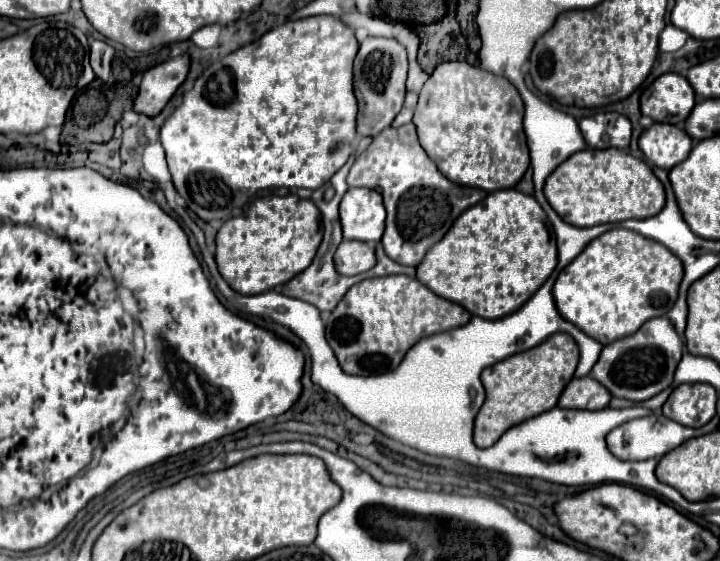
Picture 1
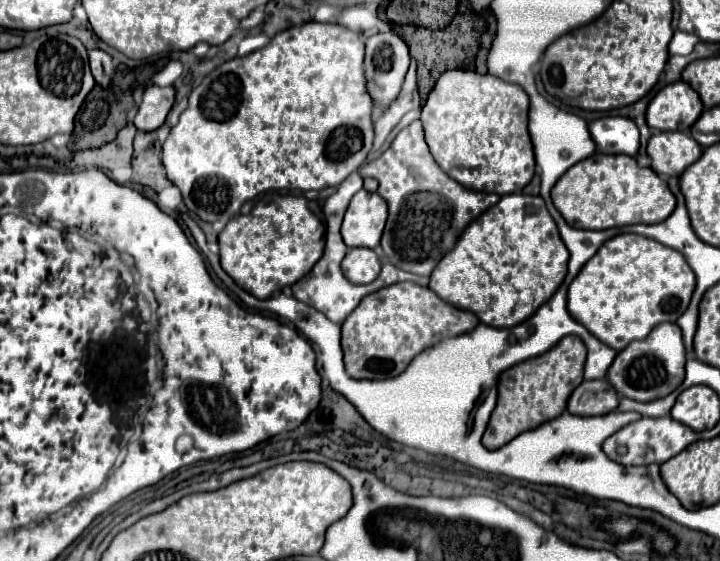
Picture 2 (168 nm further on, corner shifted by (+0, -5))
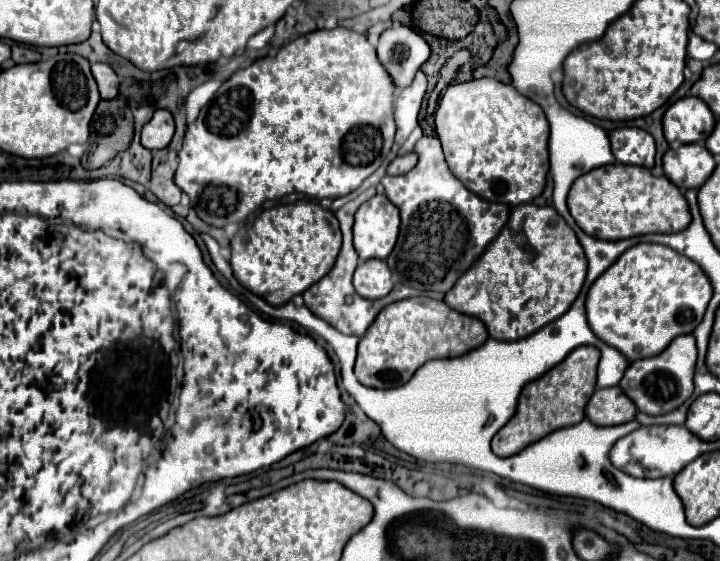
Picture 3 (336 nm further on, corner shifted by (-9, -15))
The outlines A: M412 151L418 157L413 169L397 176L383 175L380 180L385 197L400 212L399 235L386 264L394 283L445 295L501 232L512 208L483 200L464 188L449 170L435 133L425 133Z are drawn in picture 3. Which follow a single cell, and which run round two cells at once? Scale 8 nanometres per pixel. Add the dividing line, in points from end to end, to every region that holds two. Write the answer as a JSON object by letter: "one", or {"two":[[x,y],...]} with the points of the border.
{"A":"one"}

